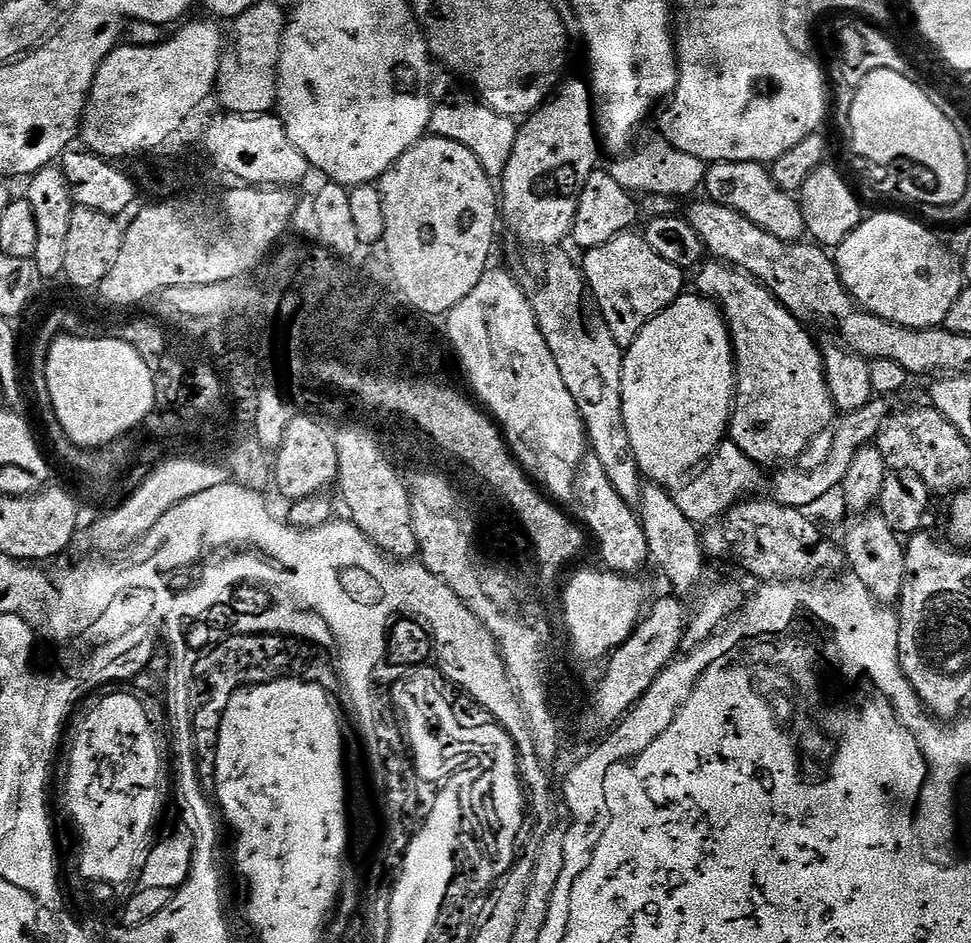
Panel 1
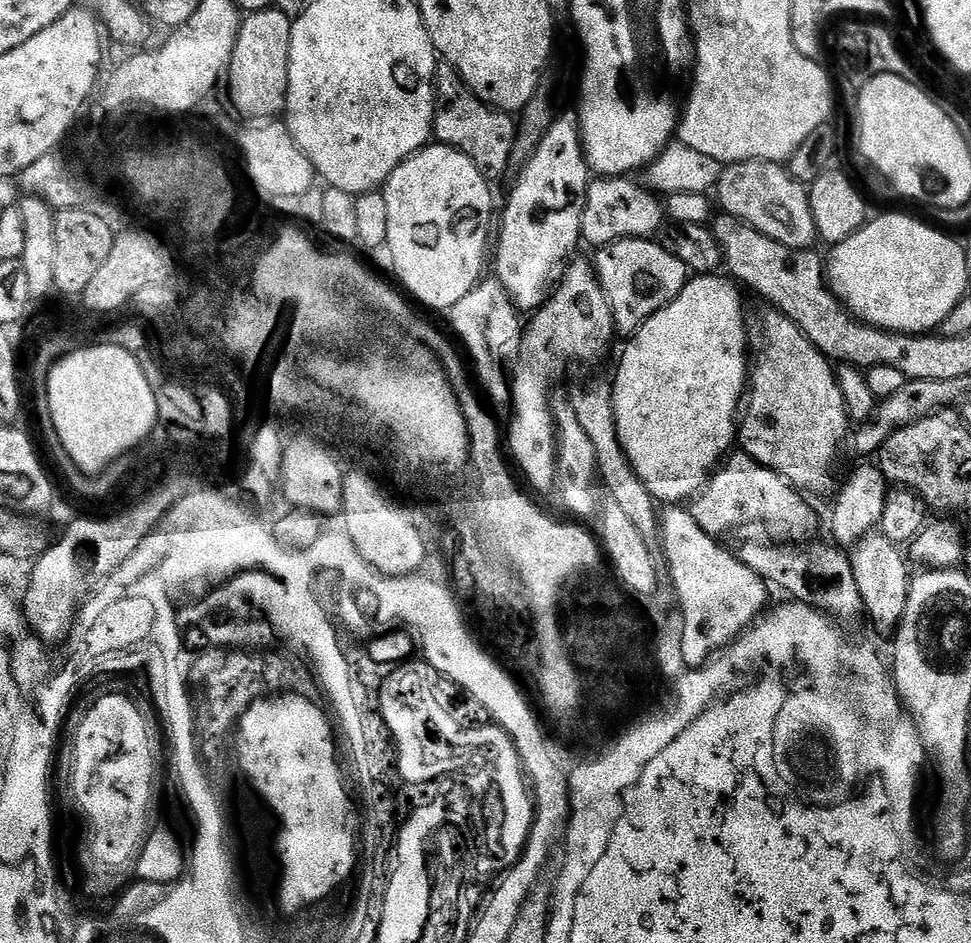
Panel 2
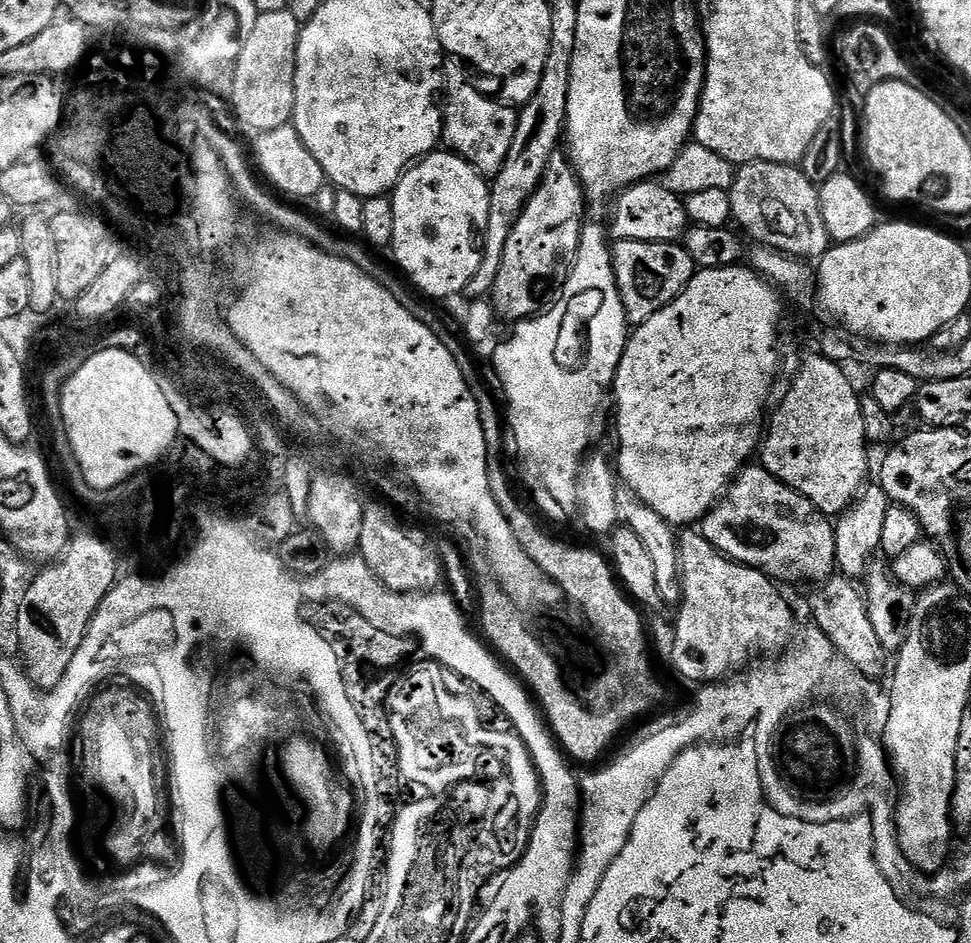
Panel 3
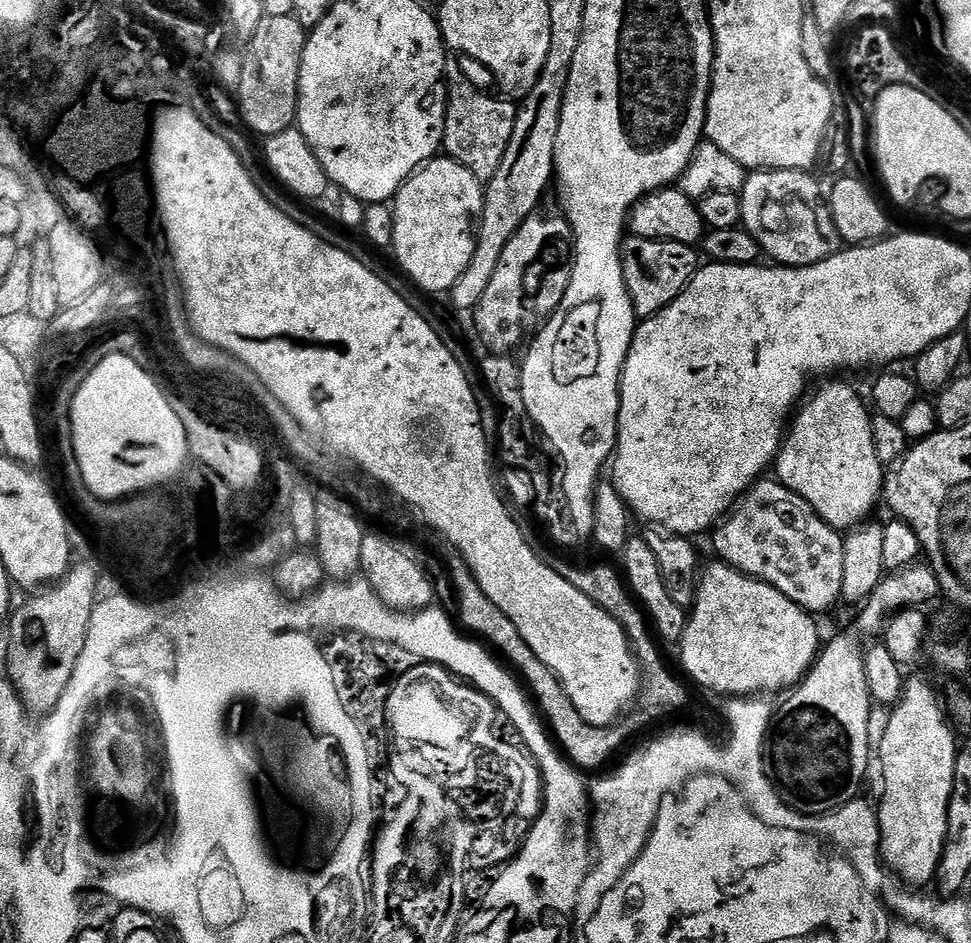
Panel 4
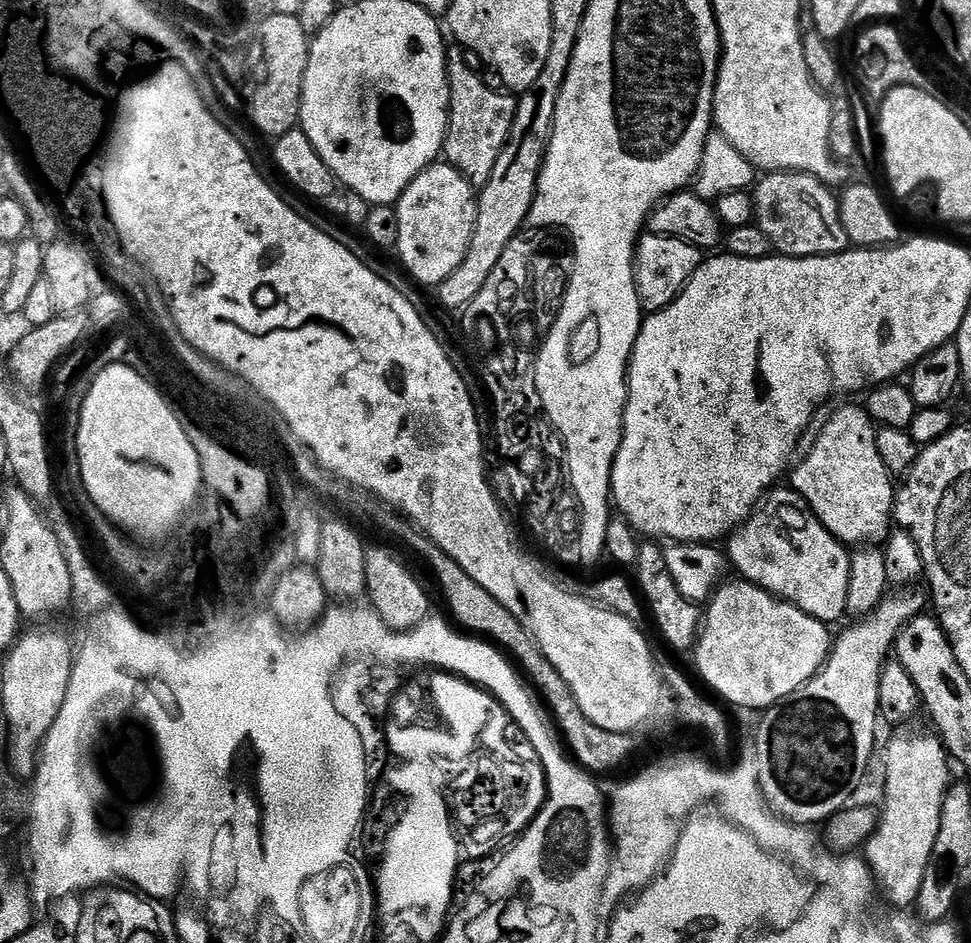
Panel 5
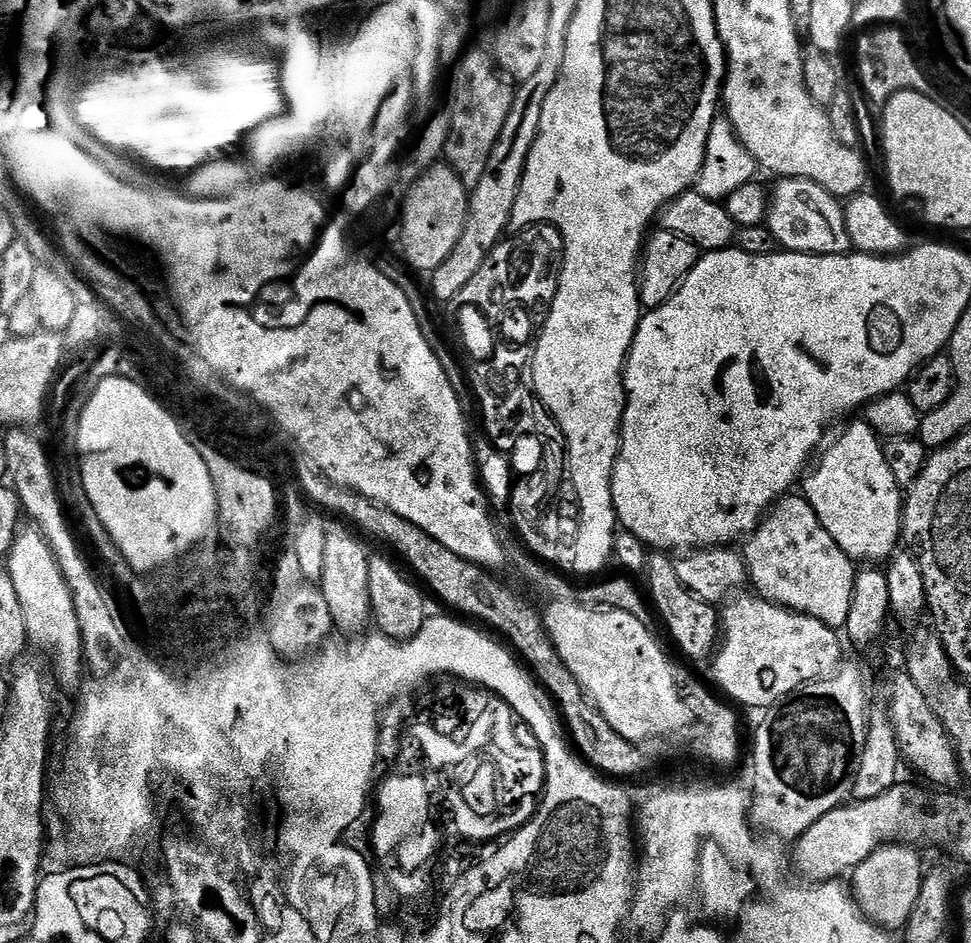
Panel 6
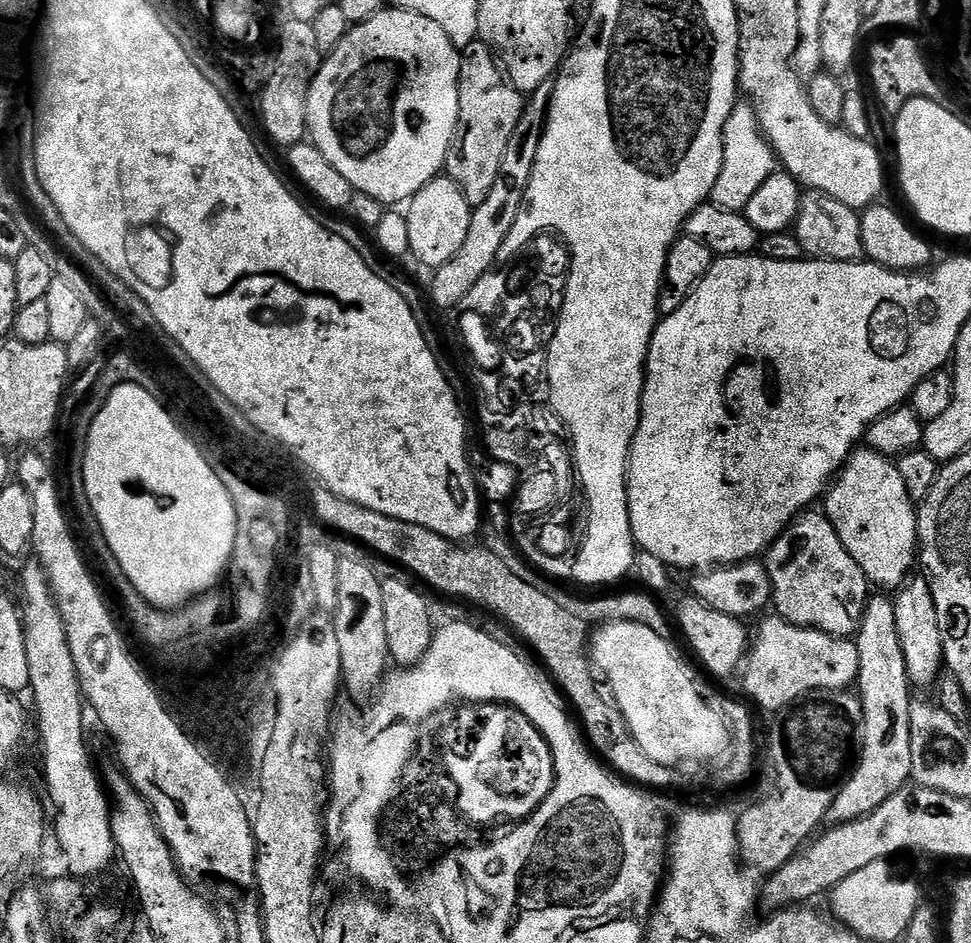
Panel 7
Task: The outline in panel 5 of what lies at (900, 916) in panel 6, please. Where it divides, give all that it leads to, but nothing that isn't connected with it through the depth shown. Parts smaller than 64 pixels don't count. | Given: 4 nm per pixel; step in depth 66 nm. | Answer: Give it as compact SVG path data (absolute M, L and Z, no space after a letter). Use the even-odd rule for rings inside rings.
M904 732L901 736L894 737L884 752L884 809L879 809L875 832L866 841L866 859L879 895L893 909L907 909L915 905L918 898L923 874L926 873L930 854L938 839L943 800L950 783L948 764L950 765L948 750L935 734L927 736L924 732Z

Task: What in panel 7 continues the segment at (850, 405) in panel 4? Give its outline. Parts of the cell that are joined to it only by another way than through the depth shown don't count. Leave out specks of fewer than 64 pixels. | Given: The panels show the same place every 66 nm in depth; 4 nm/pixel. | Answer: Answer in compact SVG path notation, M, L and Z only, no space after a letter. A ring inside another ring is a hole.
M867 446L857 447L827 489L822 511L834 526L838 538L842 538L842 546L846 546L850 558L862 566L866 578L875 587L876 584L880 587L877 589L896 590L908 579L918 560L918 508L910 494L906 494L902 474L898 474L889 457Z

